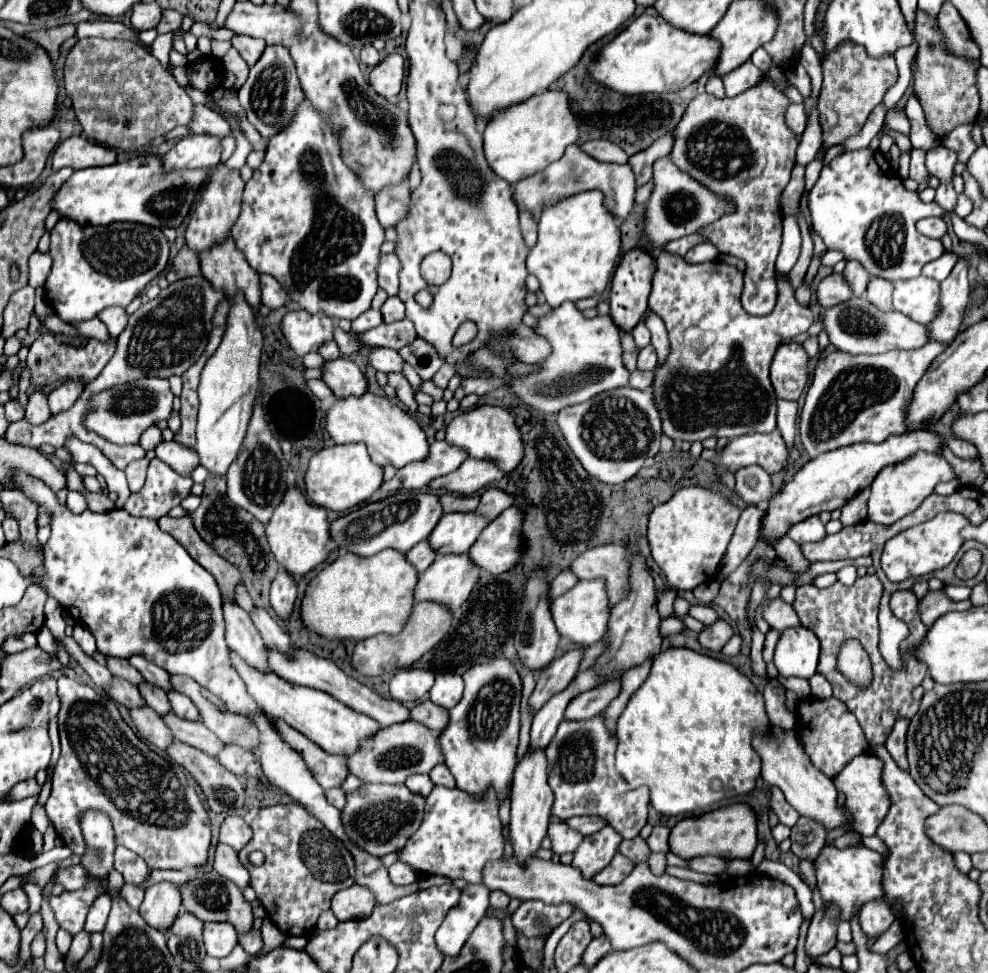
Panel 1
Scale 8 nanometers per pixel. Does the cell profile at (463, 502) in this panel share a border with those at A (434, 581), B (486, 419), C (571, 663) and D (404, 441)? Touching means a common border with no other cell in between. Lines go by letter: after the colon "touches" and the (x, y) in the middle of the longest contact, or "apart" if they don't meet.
A: apart
B: apart
C: apart
D: apart

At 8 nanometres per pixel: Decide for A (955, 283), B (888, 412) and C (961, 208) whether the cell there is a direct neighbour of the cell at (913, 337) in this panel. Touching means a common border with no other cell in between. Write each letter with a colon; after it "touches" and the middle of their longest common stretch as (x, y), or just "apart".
A: touches (926, 333)
B: touches (879, 352)
C: apart

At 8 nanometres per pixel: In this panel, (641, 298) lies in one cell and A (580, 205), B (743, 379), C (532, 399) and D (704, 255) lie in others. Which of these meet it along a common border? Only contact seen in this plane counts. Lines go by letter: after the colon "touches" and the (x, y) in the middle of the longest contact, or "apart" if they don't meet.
A: touches (612, 275)
B: touches (650, 284)
C: touches (614, 323)
D: apart

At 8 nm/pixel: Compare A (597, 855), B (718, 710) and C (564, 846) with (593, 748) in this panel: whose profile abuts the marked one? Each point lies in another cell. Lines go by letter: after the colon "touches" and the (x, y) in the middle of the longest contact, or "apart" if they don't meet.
A: touches (615, 830)
B: touches (623, 778)
C: touches (558, 818)

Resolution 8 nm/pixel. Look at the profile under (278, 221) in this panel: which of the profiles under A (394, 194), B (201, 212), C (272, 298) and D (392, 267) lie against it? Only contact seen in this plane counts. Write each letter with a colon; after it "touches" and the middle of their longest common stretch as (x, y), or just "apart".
A: touches (376, 214)
B: touches (240, 210)
C: touches (280, 283)
D: touches (376, 271)

